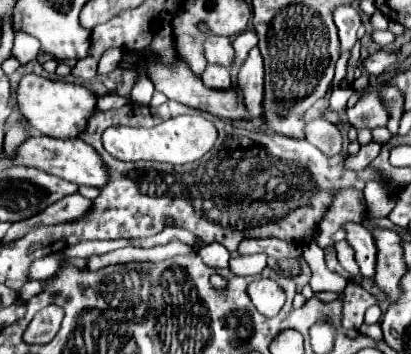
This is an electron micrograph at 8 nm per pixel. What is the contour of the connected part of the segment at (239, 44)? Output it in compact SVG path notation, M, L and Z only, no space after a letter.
M244 31L244 33L240 33L236 39L234 39L234 51L236 51L236 61L234 61L234 65L229 67L229 72L232 79L232 88L241 96L241 91L238 87L238 79L237 75L239 72L242 63L244 63L244 59L248 57L248 51L252 49L252 47L256 47L258 45L258 35L254 33L254 31Z

